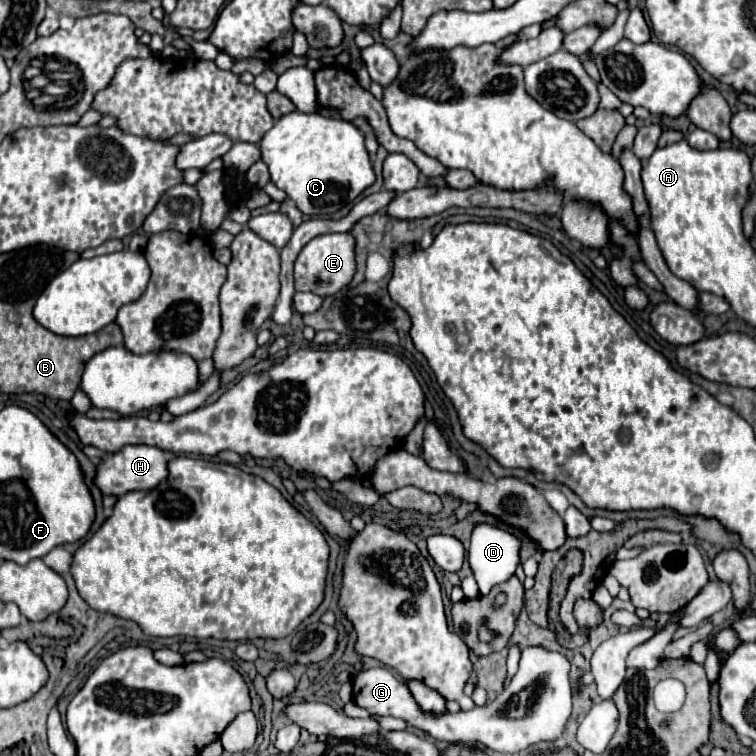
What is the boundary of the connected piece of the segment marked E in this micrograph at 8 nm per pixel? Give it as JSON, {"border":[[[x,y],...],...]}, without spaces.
{"border":[[[351,232],[345,234],[321,234],[307,242],[295,260],[295,290],[313,292],[321,298],[333,296],[343,290],[355,276],[355,238]]]}

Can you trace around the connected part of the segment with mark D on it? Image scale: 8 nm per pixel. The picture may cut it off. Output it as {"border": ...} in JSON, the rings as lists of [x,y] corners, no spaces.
{"border":[[[479,524],[469,546],[469,564],[483,596],[499,582],[509,580],[519,566],[519,540],[503,528]]]}

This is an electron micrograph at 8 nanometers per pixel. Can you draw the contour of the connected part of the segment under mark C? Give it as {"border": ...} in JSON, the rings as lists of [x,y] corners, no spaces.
{"border":[[[291,112],[275,120],[273,128],[261,140],[261,158],[269,166],[271,182],[281,188],[307,216],[331,216],[343,206],[355,202],[355,198],[375,182],[375,172],[363,142],[363,134],[347,120],[325,118],[317,112]]]}

